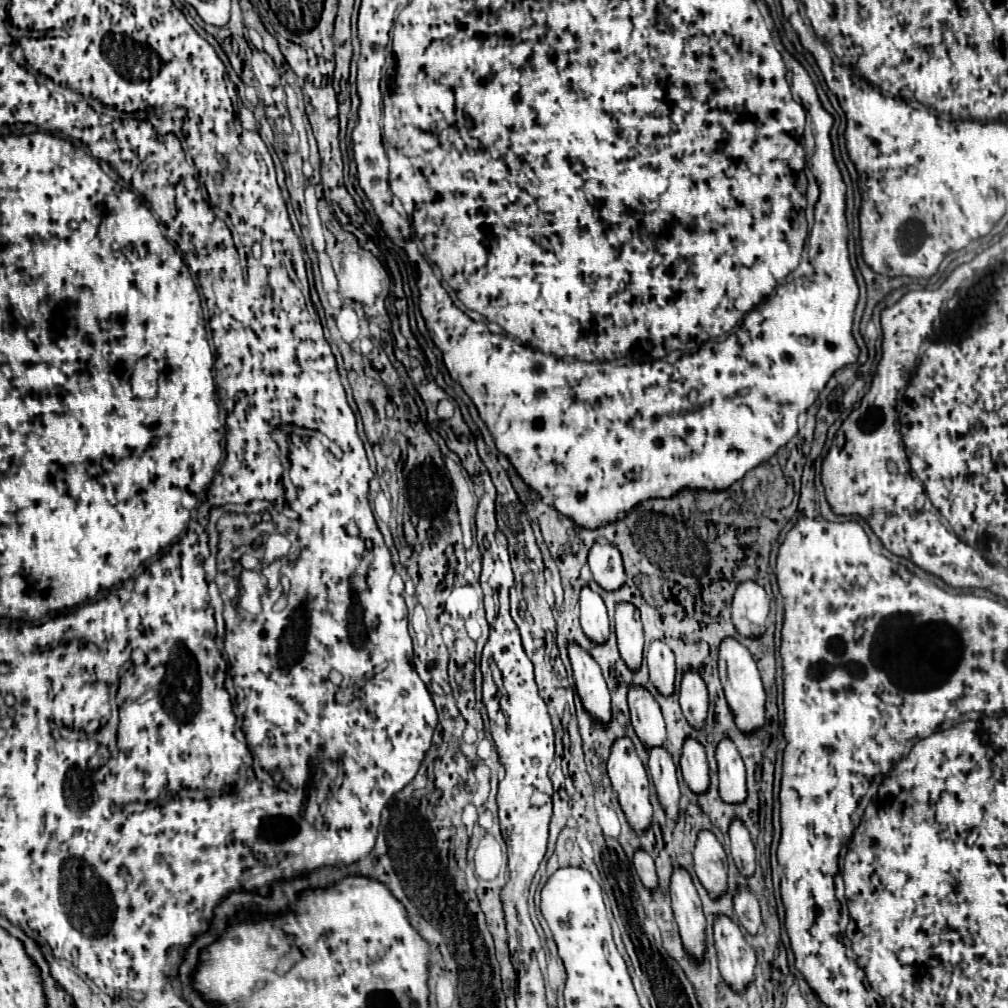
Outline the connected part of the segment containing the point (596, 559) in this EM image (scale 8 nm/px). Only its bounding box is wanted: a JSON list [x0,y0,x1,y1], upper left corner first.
[588,541,626,591]

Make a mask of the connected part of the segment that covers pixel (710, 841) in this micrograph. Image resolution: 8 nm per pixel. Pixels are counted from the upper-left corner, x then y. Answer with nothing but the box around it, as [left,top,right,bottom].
[694,831,728,899]

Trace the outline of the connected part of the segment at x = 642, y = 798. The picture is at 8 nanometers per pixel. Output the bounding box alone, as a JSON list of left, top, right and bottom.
[608,737,652,831]

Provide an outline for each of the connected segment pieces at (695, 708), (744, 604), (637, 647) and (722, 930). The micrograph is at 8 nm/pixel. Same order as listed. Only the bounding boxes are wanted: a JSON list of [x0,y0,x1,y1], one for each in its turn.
[[680,671,708,729],[732,581,770,637],[614,603,644,671],[714,917,756,991]]

